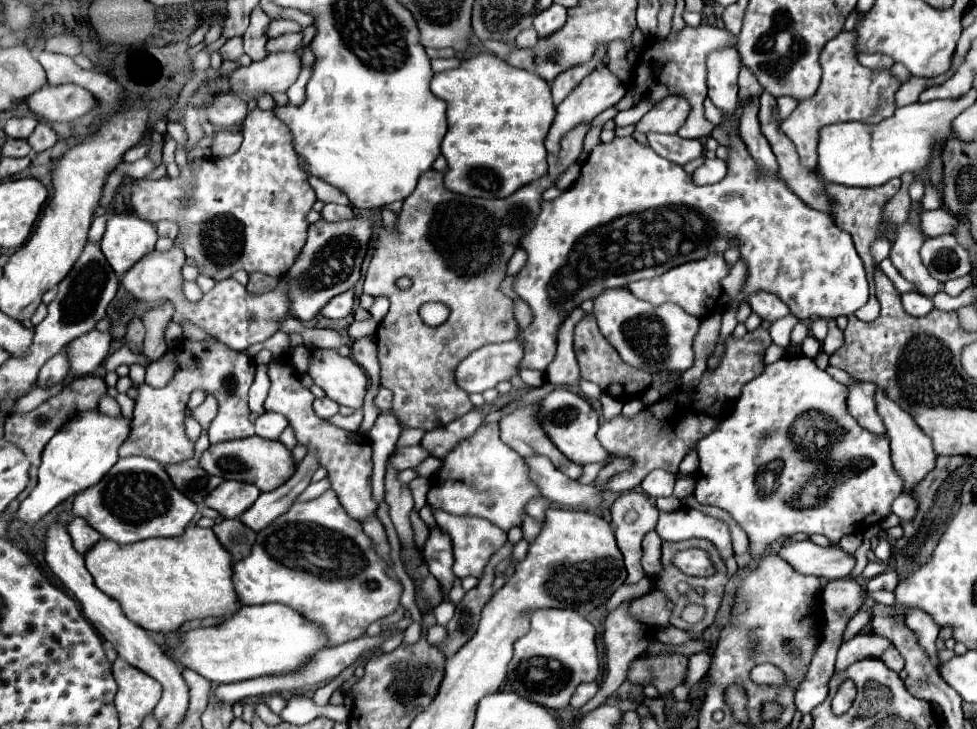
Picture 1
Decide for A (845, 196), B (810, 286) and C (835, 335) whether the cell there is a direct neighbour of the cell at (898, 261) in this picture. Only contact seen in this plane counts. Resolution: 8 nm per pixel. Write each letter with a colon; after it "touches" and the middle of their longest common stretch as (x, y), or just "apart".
A: touches (895, 234)
B: apart
C: apart

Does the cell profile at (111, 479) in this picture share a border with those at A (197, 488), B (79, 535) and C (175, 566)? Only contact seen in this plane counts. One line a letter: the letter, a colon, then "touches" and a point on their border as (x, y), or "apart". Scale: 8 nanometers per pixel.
A: touches (178, 488)
B: touches (89, 524)
C: touches (146, 539)

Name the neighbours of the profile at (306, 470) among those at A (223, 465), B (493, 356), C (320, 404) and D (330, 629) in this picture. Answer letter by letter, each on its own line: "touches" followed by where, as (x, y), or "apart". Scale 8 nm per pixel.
A: touches (283, 483)
B: apart
C: apart
D: touches (276, 518)

